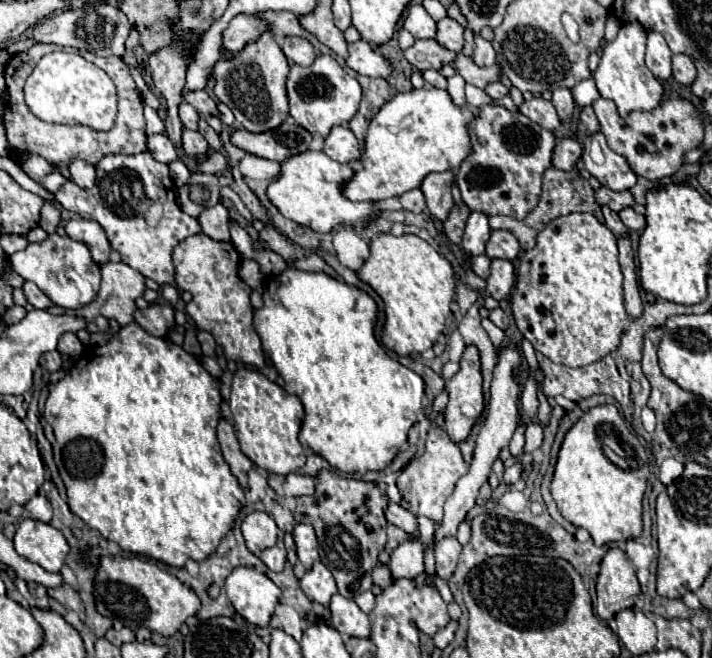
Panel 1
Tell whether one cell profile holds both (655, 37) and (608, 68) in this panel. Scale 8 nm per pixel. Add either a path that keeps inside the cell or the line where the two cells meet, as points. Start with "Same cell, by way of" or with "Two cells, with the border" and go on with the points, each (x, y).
Two cells, with the border (648, 31), (645, 54), (646, 65), (647, 68), (649, 68), (649, 70), (651, 70), (651, 72), (660, 81), (664, 83)

